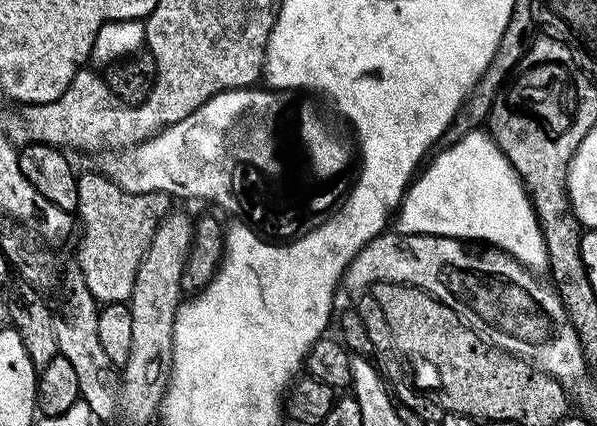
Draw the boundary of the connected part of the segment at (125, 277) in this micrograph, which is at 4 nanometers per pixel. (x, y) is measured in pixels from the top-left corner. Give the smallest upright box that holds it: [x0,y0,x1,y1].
[73,171,173,305]

